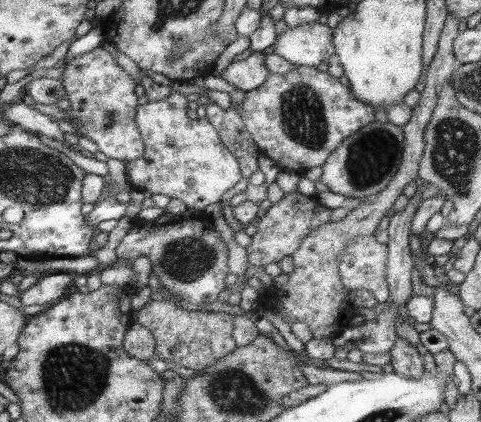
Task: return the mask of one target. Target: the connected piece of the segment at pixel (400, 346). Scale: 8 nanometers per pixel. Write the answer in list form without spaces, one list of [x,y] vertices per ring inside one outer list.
[[[395,334],[395,342],[391,346],[391,350],[387,352],[393,372],[399,372],[399,376],[411,376],[411,378],[419,378],[423,374],[423,356],[421,356],[421,348],[415,348],[411,342],[399,338]]]

